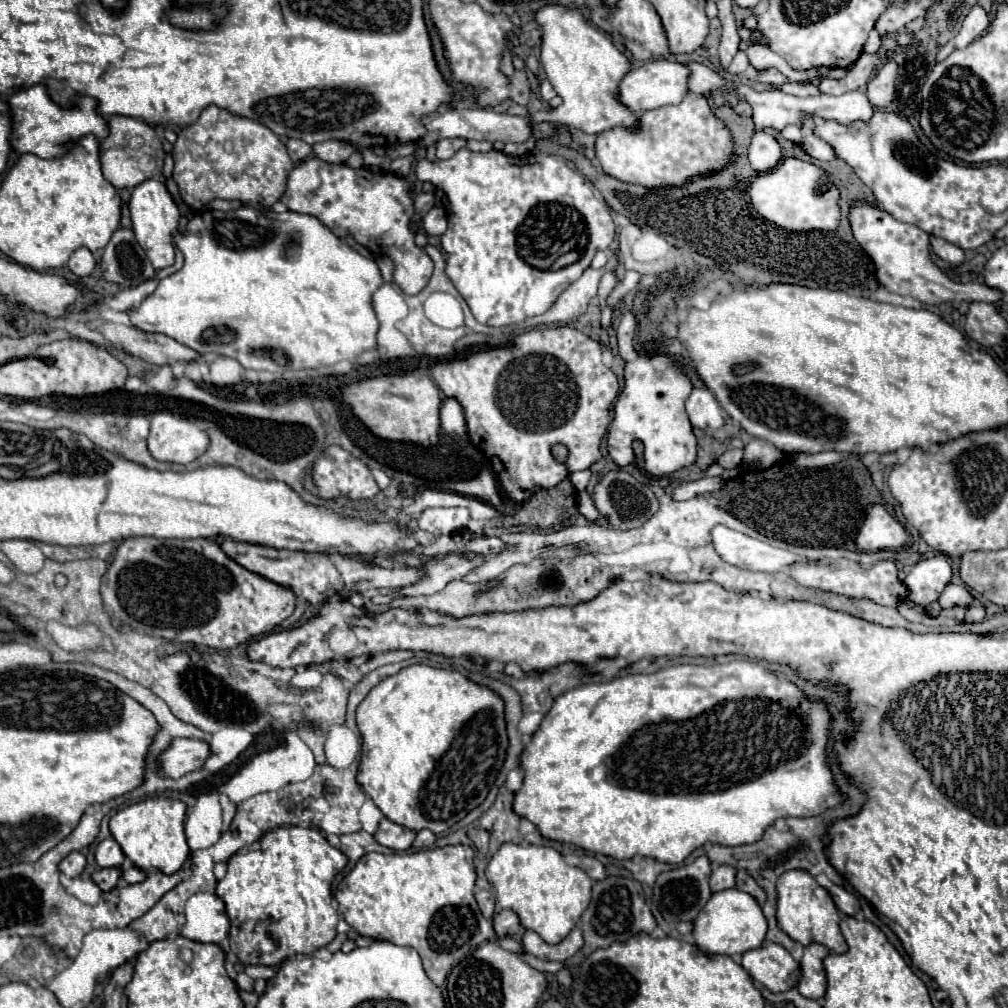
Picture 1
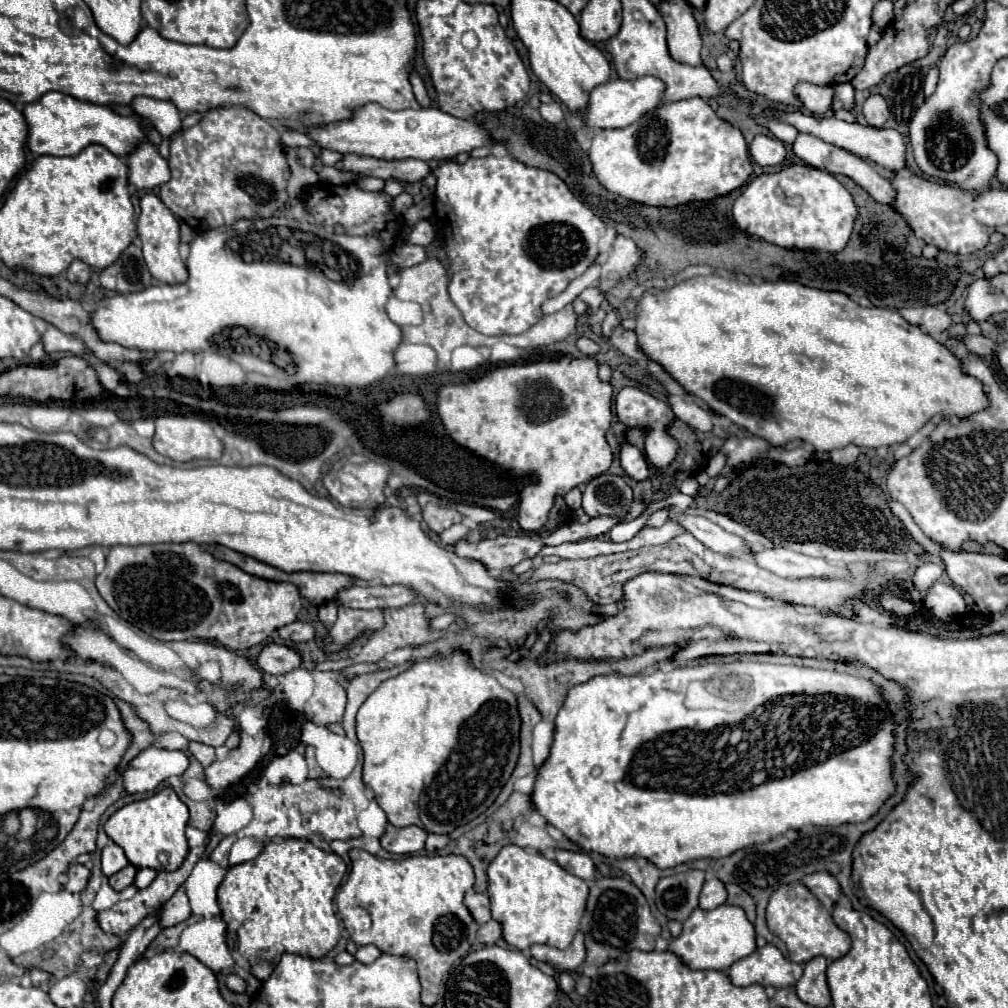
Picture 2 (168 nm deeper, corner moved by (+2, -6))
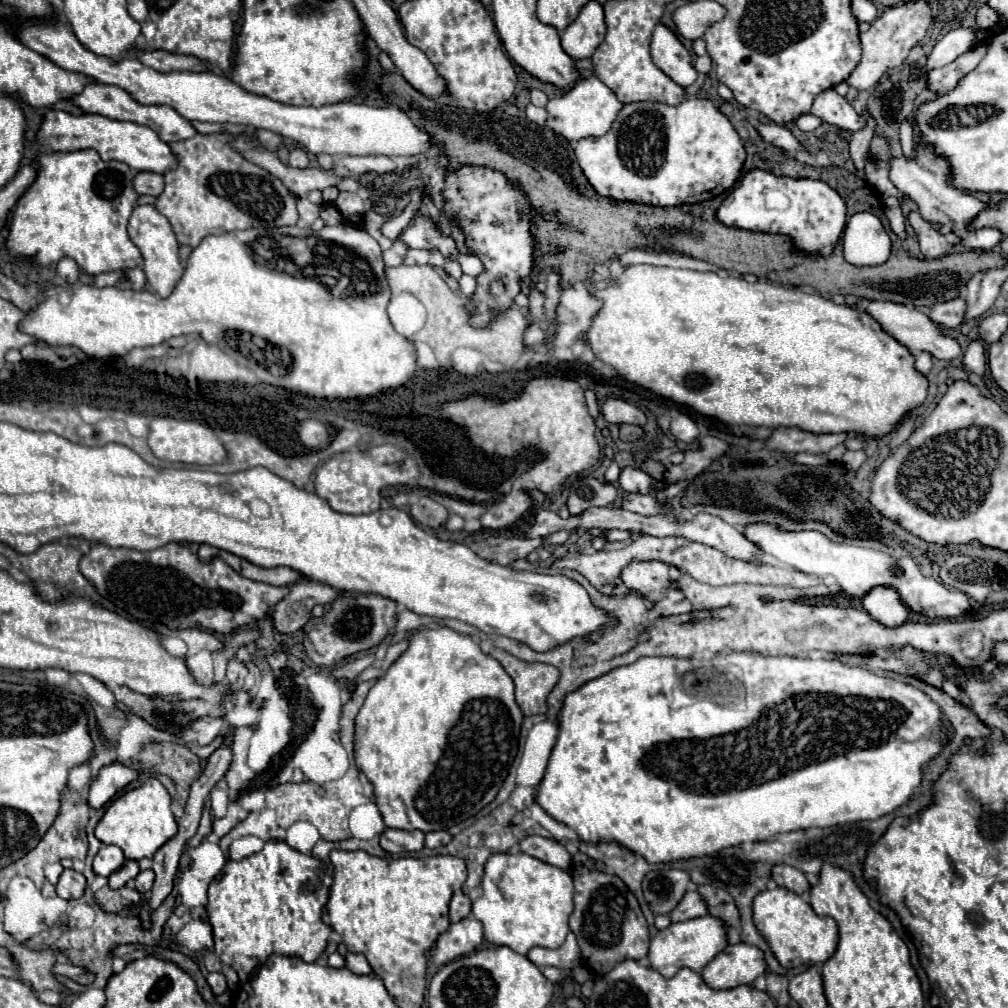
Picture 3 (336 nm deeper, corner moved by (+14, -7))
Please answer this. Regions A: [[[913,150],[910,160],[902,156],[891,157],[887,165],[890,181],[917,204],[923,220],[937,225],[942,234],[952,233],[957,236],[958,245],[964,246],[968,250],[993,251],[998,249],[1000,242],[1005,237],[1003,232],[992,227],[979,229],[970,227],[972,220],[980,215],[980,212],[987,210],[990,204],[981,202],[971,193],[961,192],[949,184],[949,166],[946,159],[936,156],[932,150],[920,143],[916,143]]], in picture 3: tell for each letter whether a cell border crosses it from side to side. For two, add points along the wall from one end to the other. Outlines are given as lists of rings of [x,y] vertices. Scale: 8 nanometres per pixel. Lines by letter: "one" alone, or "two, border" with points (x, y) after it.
A: one

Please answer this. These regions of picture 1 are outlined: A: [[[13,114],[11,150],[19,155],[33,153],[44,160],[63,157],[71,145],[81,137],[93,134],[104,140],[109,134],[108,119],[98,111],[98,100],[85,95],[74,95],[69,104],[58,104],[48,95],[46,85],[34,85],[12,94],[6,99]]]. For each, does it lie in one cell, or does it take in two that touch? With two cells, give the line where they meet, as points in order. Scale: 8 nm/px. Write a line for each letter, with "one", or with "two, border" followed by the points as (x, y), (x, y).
A: one

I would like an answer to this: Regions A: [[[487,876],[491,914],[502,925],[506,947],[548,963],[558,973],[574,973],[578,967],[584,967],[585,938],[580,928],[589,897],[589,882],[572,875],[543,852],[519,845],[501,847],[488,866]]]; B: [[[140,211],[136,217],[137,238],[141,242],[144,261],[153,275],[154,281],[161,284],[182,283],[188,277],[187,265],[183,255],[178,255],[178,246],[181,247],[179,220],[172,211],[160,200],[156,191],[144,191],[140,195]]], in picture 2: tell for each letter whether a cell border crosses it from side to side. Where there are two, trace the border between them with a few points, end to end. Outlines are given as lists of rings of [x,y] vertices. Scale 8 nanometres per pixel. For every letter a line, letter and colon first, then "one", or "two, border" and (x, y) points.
A: two, border (579, 928), (573, 939), (563, 948), (534, 943), (528, 949), (528, 953)
B: one

